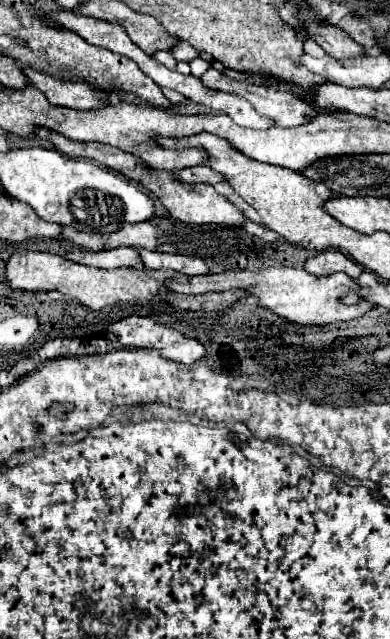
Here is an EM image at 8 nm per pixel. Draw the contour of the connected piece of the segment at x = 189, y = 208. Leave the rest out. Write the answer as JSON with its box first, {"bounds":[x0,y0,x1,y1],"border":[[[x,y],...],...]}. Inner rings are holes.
{"bounds":[50,132,246,226],"border":[[[50,132],[50,142],[56,146],[56,150],[72,156],[72,158],[90,158],[100,162],[102,166],[120,172],[122,176],[142,184],[144,188],[148,188],[170,212],[172,218],[186,222],[186,224],[224,224],[224,226],[242,226],[246,222],[246,216],[222,194],[218,194],[210,184],[180,184],[172,172],[166,170],[154,170],[148,168],[144,162],[140,162],[140,158],[128,154],[128,152],[120,152],[114,146],[108,144],[98,144],[98,142],[70,142],[66,140],[62,134]]]}

